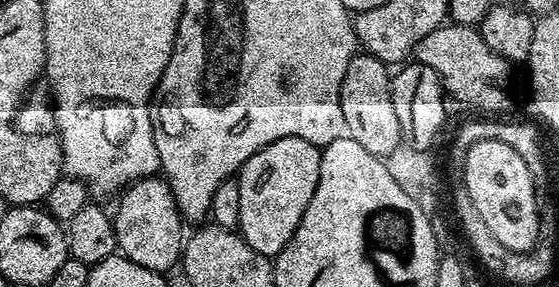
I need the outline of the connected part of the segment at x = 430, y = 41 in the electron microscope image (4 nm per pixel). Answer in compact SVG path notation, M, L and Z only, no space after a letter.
M444 23L442 28L433 30L433 34L425 34L425 38L421 38L413 56L418 63L429 66L429 70L436 72L444 89L450 95L452 92L463 104L484 108L487 111L484 113L487 114L499 114L511 100L507 87L511 84L512 65L489 50L489 46L485 46L485 38L481 38L478 27Z

